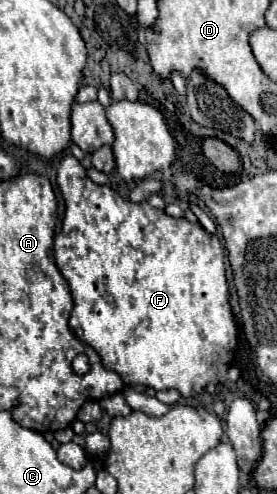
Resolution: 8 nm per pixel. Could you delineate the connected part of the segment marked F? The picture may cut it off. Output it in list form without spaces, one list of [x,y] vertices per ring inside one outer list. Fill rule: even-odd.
[[[63,152],[59,156],[59,164],[57,164],[57,184],[61,188],[61,194],[65,198],[65,218],[63,218],[63,228],[61,232],[55,236],[55,246],[53,246],[53,256],[57,262],[57,268],[61,270],[61,274],[65,276],[71,296],[73,296],[73,310],[69,316],[69,328],[73,330],[75,338],[79,338],[81,342],[89,344],[99,356],[101,356],[101,364],[107,370],[117,372],[125,386],[149,386],[155,390],[179,390],[179,394],[183,398],[195,398],[201,396],[205,392],[207,384],[225,384],[227,382],[227,370],[231,366],[233,360],[233,352],[237,348],[237,322],[231,310],[231,294],[229,294],[229,286],[227,286],[227,276],[225,276],[225,254],[223,254],[223,246],[219,242],[219,238],[215,234],[209,234],[207,230],[203,230],[199,224],[193,224],[185,218],[171,218],[167,216],[163,210],[153,208],[149,202],[129,202],[125,198],[121,198],[117,192],[113,192],[109,186],[99,186],[95,184],[85,168],[81,166],[81,162],[71,154],[71,152]],[[107,296],[113,296],[113,302],[107,300]]]

